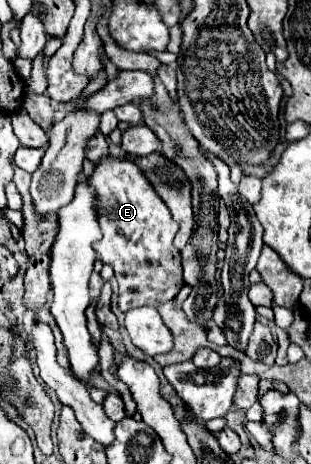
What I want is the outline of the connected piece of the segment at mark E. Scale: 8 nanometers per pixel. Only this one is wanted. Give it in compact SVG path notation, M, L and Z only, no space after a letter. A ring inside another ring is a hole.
M109 155L97 163L89 183L97 191L99 225L103 231L103 239L95 245L97 259L115 269L121 311L143 305L159 307L175 299L185 285L181 255L179 249L173 247L179 225L157 193L153 193L141 169L137 169L131 159L115 159Z

